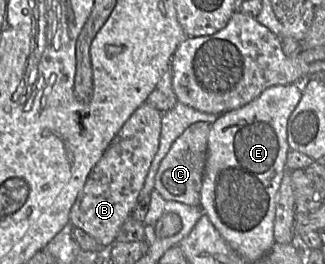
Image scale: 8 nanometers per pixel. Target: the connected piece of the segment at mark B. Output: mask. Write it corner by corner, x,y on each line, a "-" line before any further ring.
146,102
129,117
90,171
73,203
69,224
92,236
104,247
112,247
123,223
139,201
152,160
158,150
162,113

